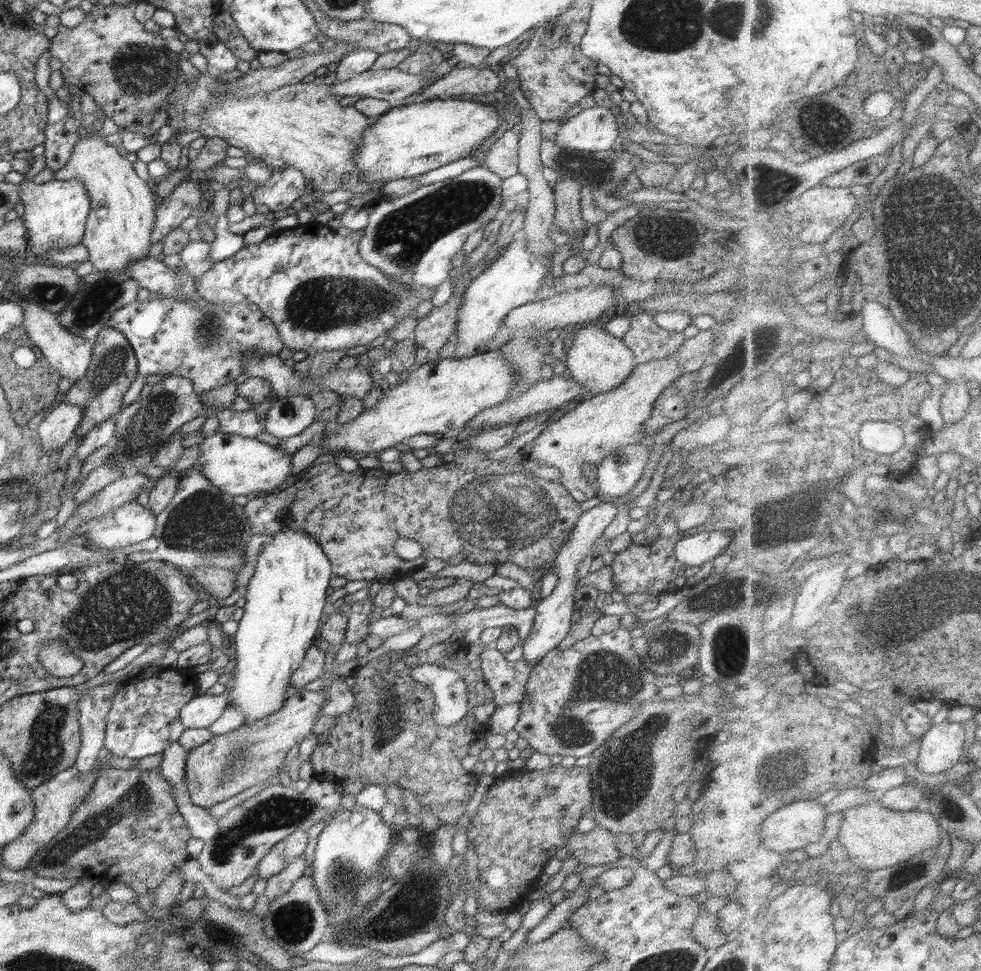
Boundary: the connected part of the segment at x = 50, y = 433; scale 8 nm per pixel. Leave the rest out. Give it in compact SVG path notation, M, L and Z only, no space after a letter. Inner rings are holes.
M62 400L58 407L40 423L36 432L40 437L40 444L44 451L61 451L63 446L75 436L80 420L84 418L84 409L80 405Z

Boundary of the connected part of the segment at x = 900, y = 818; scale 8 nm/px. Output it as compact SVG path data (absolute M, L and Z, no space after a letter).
M872 802L846 810L846 822L842 826L840 840L844 842L843 846L854 863L868 871L879 871L937 848L945 834L942 822L930 811L916 809L898 812L886 808L882 802Z

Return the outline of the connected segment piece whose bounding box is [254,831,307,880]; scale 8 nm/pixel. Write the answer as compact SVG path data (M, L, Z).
M294 832L270 849L270 852L258 863L254 874L260 879L268 880L268 877L282 872L294 859L304 854L306 846L307 832Z

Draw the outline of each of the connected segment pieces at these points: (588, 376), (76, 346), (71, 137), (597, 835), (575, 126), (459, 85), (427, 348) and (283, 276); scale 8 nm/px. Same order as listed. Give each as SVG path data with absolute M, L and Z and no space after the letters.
M593 325L576 330L575 335L568 339L564 354L567 372L570 372L570 376L576 382L584 385L590 396L596 396L622 385L637 367L634 354L623 339L612 336L605 329Z
M5 293L4 299L12 299L22 307L22 311L24 311L24 324L22 328L28 333L31 342L34 342L34 345L43 353L43 356L47 359L46 363L53 372L59 372L61 377L70 378L70 381L73 382L82 378L88 372L92 363L94 341L86 341L86 338L68 332L60 324L58 314L50 312L42 308L42 306L34 304L34 302L12 298L7 293Z
M69 115L54 124L46 124L45 151L42 154L46 159L46 167L57 171L68 163L76 141L80 141L80 127L81 120Z
M596 826L591 832L573 833L564 846L569 857L588 867L616 862L623 855L617 849L616 835L608 829Z
M594 105L586 109L574 110L566 122L560 125L555 136L554 144L564 149L598 152L614 148L614 142L618 141L618 119L612 110L606 106Z
M454 65L450 72L434 81L421 94L425 96L425 100L444 99L463 94L497 94L498 86L500 86L500 76L489 66L476 69L476 67Z
M452 295L442 306L433 309L417 322L412 333L416 348L416 364L424 365L439 359L439 353L458 327L458 309L462 295Z
M316 221L308 225L299 224L290 230L276 231L260 244L250 244L230 259L215 263L194 280L195 290L202 299L212 303L234 305L250 302L258 305L264 316L278 328L283 346L293 353L314 355L332 350L349 350L356 346L366 347L378 336L396 328L405 316L415 312L420 303L430 300L436 289L412 291L365 262L358 253L358 242L362 236L363 230L360 230L342 237Z

